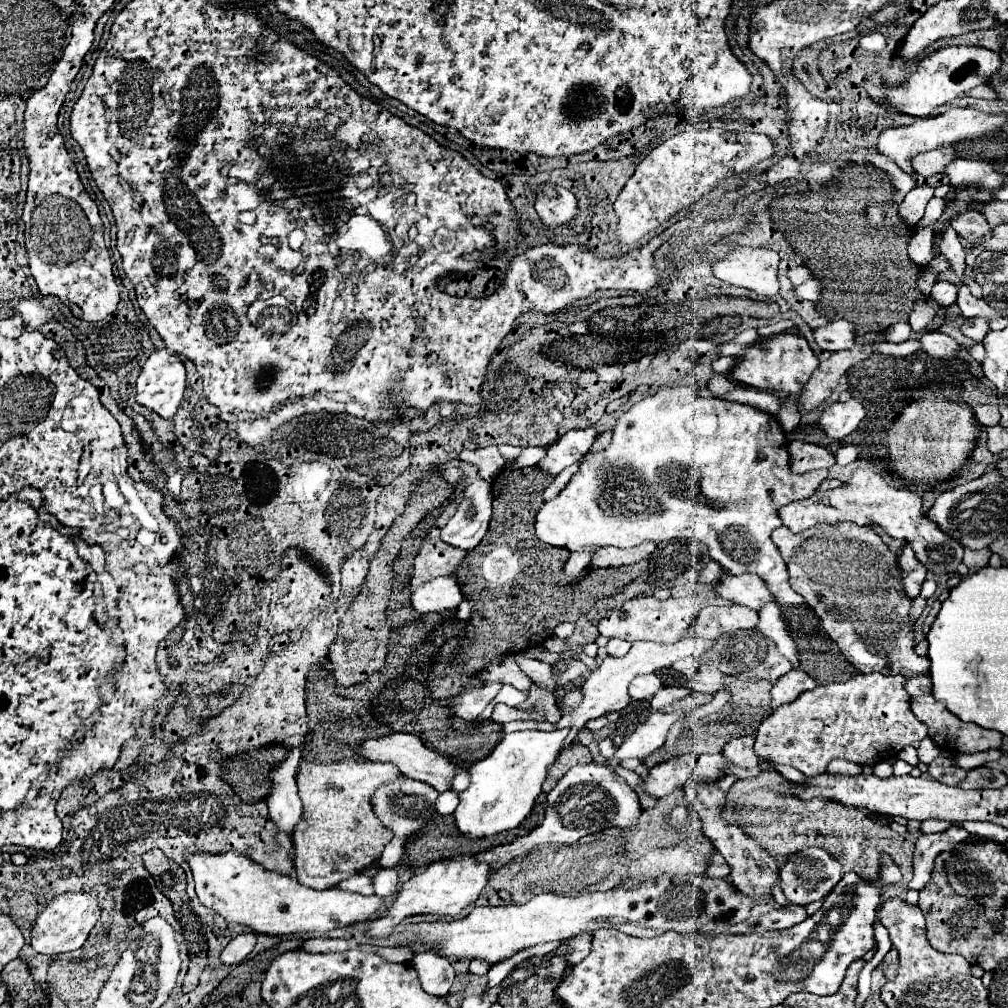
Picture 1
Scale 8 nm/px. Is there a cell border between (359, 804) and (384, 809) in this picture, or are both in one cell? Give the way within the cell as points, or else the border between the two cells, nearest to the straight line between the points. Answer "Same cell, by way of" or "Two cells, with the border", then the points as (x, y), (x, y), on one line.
Two cells, with the border (384, 849), (393, 840), (394, 833), (379, 821), (379, 818), (373, 811), (370, 800), (373, 793), (381, 785), (392, 783), (395, 779), (402, 776)

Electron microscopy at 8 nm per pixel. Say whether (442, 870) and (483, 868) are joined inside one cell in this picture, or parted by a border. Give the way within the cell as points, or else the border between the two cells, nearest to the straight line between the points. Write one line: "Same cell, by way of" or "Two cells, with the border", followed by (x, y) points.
Same cell, by way of (446, 884)

